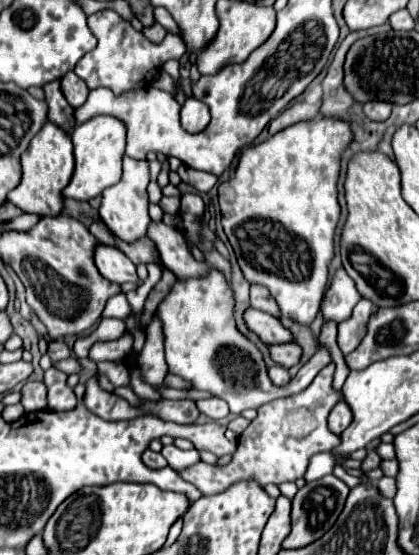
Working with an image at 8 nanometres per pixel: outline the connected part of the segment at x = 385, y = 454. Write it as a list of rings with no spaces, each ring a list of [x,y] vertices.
[[[385,433],[385,435],[381,437],[381,445],[377,445],[375,451],[377,451],[377,455],[379,455],[381,459],[395,459],[395,453],[393,453],[393,437],[391,437],[389,433]]]

